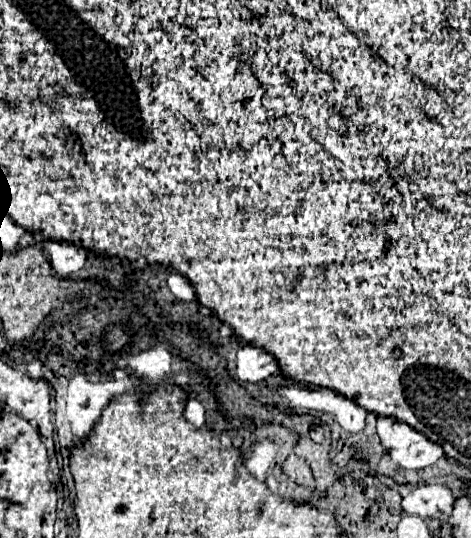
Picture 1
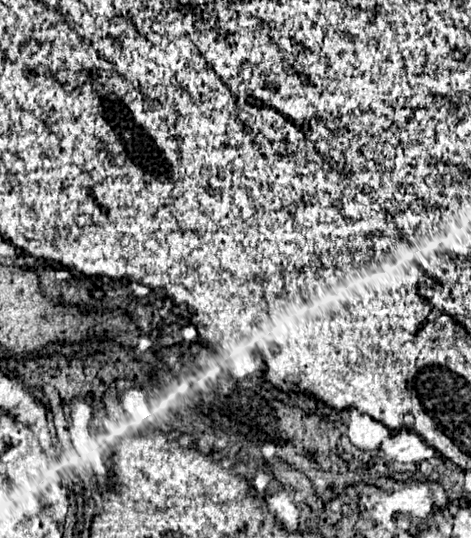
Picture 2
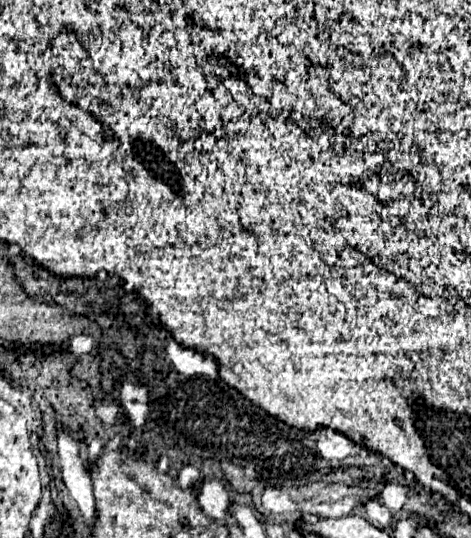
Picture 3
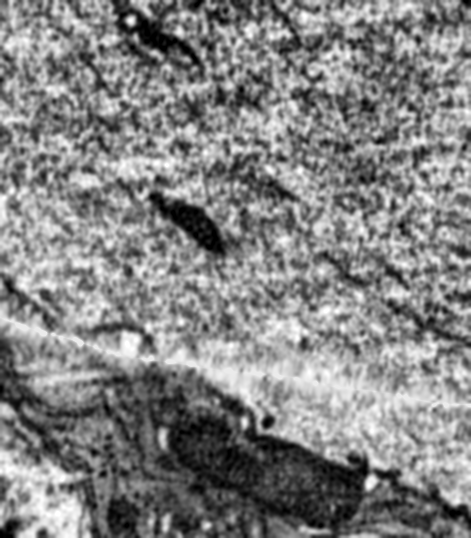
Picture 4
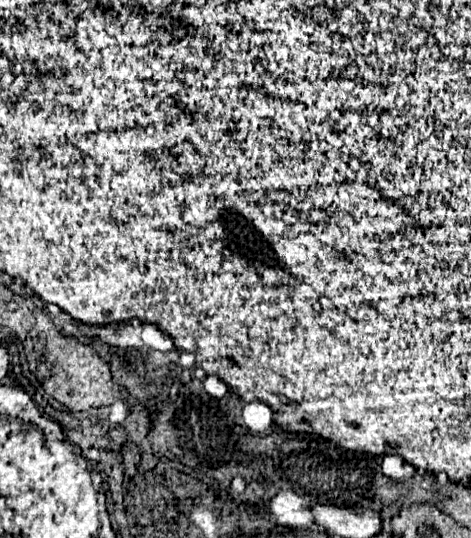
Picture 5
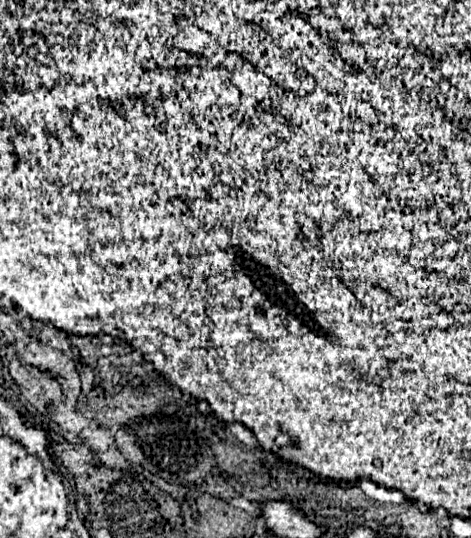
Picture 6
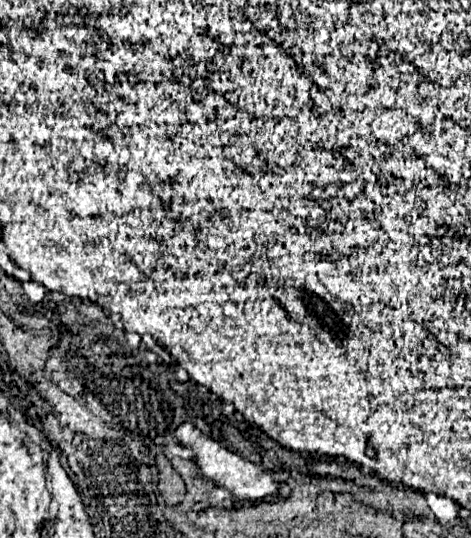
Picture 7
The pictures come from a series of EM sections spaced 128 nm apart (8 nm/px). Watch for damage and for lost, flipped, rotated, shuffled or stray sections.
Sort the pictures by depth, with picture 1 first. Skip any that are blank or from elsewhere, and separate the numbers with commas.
1, 2, 3, 4, 5, 6, 7

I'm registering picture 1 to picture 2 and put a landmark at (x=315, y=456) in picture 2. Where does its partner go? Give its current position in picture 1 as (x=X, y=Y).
(x=309, y=460)

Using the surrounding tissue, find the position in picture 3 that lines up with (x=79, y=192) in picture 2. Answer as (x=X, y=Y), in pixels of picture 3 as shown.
(x=70, y=170)

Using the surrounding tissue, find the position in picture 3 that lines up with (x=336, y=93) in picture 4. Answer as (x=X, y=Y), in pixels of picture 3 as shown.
(x=323, y=65)

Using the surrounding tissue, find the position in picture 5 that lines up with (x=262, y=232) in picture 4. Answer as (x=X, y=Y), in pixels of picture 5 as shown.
(x=282, y=211)

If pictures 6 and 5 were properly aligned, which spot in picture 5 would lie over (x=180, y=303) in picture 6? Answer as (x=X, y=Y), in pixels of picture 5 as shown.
(x=194, y=294)

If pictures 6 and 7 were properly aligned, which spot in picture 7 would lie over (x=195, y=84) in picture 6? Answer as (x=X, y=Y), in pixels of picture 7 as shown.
(x=196, y=48)

